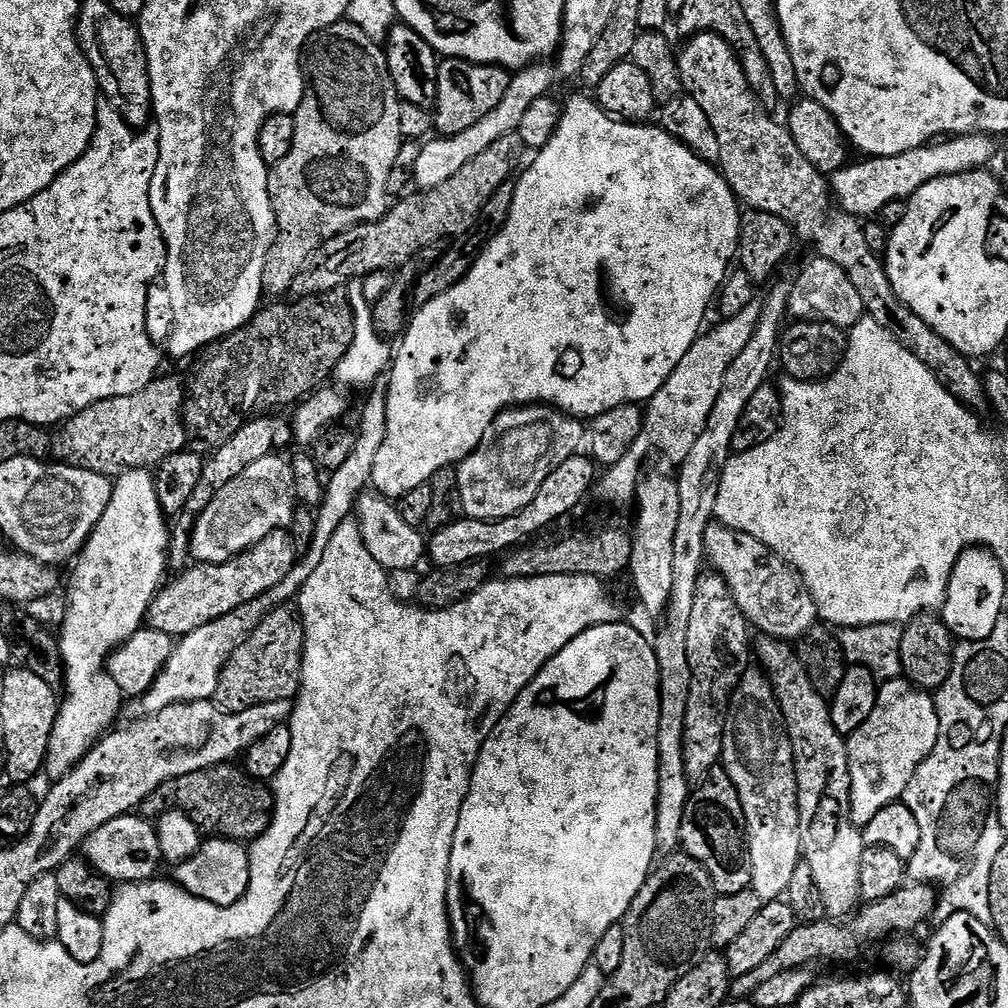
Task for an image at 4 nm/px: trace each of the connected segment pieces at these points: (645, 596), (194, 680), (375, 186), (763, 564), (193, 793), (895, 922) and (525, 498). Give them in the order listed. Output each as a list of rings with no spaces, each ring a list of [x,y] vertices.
[[[645,475],[636,489],[636,528],[632,537],[630,577],[636,596],[652,616],[663,617],[674,594],[674,532],[678,530],[680,494],[677,481],[668,476]]]
[[[384,390],[375,392],[371,393],[373,396],[365,402],[364,410],[360,414],[360,428],[355,429],[356,441],[350,459],[343,466],[338,466],[338,470],[331,472],[329,482],[324,489],[324,501],[319,508],[315,509],[316,529],[308,552],[297,559],[294,570],[290,570],[290,574],[286,574],[286,578],[282,578],[282,582],[278,582],[274,590],[266,590],[266,594],[262,594],[254,602],[246,602],[238,606],[238,610],[206,626],[198,626],[198,630],[179,637],[170,659],[152,684],[151,690],[139,697],[138,704],[141,708],[139,711],[143,715],[153,716],[158,714],[158,710],[166,710],[166,706],[175,704],[212,700],[219,693],[220,675],[226,662],[234,654],[234,650],[238,650],[238,646],[242,646],[242,642],[246,642],[250,634],[254,634],[257,626],[275,608],[291,605],[299,597],[310,574],[318,570],[318,562],[322,562],[322,554],[326,554],[326,546],[330,546],[330,538],[334,538],[338,526],[349,523],[351,516],[348,515],[351,512],[353,515],[357,511],[361,496],[365,495],[366,489],[371,485],[374,461],[378,459],[378,450],[382,450],[382,442],[386,442],[386,422],[388,421],[388,393]]]
[[[351,22],[332,24],[329,28],[323,28],[316,33],[314,39],[306,49],[306,87],[304,97],[294,113],[296,119],[296,130],[294,132],[293,146],[290,147],[290,154],[275,164],[271,169],[270,176],[274,181],[274,195],[272,205],[276,208],[276,242],[272,245],[270,254],[266,258],[264,267],[264,296],[268,298],[284,298],[292,292],[292,283],[298,274],[308,265],[308,259],[318,251],[321,246],[330,238],[342,234],[347,228],[353,228],[359,224],[367,224],[369,220],[380,220],[387,214],[390,207],[390,170],[394,170],[394,158],[398,158],[400,148],[406,143],[402,134],[400,108],[402,101],[398,90],[394,86],[394,78],[390,74],[388,65],[388,53],[377,41],[371,40],[358,25]]]
[[[713,522],[706,530],[707,563],[719,572],[730,586],[749,625],[765,637],[796,642],[818,624],[816,598],[809,581],[787,558],[771,548],[767,539],[751,536],[726,524]]]
[[[232,762],[216,764],[194,774],[167,780],[144,801],[143,811],[156,812],[155,814],[163,814],[169,810],[187,812],[205,833],[219,834],[228,840],[254,841],[270,826],[276,797],[265,781],[256,780],[243,767],[235,768],[236,766]]]
[[[908,882],[903,888],[886,898],[865,903],[855,913],[856,924],[841,922],[836,918],[825,918],[809,924],[797,923],[790,938],[786,938],[786,942],[782,942],[782,946],[778,946],[778,950],[774,950],[774,954],[770,954],[770,958],[766,958],[766,962],[762,962],[762,966],[750,970],[750,974],[742,974],[733,979],[731,995],[737,1000],[755,997],[758,986],[762,986],[762,982],[766,982],[769,978],[774,978],[786,970],[815,965],[815,960],[852,960],[871,940],[881,939],[880,941],[883,941],[885,938],[896,938],[901,934],[915,933],[912,931],[919,924],[926,923],[930,918],[933,919],[937,903],[938,892],[933,885]]]
[[[526,404],[499,412],[479,446],[456,468],[464,516],[470,520],[501,520],[518,514],[538,498],[542,482],[566,458],[577,455],[583,444],[585,447],[585,425],[550,404]]]

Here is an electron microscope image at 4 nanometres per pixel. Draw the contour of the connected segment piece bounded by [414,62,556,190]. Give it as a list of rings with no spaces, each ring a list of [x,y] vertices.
[[[537,62],[528,65],[527,68],[519,69],[512,76],[510,86],[506,90],[506,98],[502,98],[502,102],[498,102],[498,106],[494,106],[494,110],[490,110],[490,114],[486,114],[482,122],[474,122],[474,126],[470,126],[470,130],[462,130],[462,134],[437,135],[421,147],[414,177],[415,187],[427,190],[442,186],[442,182],[450,182],[450,178],[454,178],[454,174],[458,174],[462,166],[474,162],[478,154],[490,150],[490,146],[494,146],[494,142],[498,142],[500,138],[506,138],[511,132],[517,131],[522,118],[526,118],[526,110],[530,110],[530,106],[533,102],[538,102],[538,98],[549,95],[555,84],[556,72],[548,62]]]

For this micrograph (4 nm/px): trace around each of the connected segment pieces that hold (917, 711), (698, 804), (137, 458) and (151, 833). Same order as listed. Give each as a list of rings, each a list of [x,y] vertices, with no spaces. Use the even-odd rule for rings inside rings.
[[[907,678],[881,683],[878,702],[870,718],[866,718],[866,722],[862,722],[862,726],[858,726],[858,730],[854,730],[854,734],[847,737],[853,824],[863,830],[878,815],[878,810],[897,803],[903,797],[904,791],[910,786],[910,778],[914,778],[918,766],[922,766],[924,759],[934,750],[939,733],[940,719],[936,701],[925,689],[917,687]]]
[[[722,766],[710,770],[703,782],[691,789],[682,818],[680,843],[709,874],[720,894],[738,894],[752,887],[752,867],[748,853],[748,823],[742,802],[730,774]]]
[[[163,376],[150,381],[141,392],[94,402],[63,421],[61,432],[54,436],[55,459],[115,478],[132,468],[159,465],[170,454],[185,451],[190,436],[184,423],[186,387],[172,376]]]
[[[129,814],[111,819],[105,825],[87,836],[82,845],[82,854],[86,861],[108,880],[116,884],[140,883],[153,879],[159,872],[164,859],[161,843],[155,825],[138,814]]]

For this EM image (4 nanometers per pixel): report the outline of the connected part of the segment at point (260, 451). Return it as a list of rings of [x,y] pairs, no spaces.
[[[259,416],[248,420],[238,430],[238,434],[234,434],[228,440],[223,441],[213,451],[217,452],[212,457],[210,455],[207,457],[198,487],[195,488],[194,494],[190,494],[190,502],[186,502],[184,511],[180,513],[171,529],[168,546],[169,569],[183,570],[189,567],[192,555],[192,527],[196,524],[196,519],[202,514],[202,510],[206,510],[206,506],[210,506],[210,502],[214,502],[214,494],[218,494],[218,490],[222,490],[222,486],[226,486],[226,482],[234,482],[234,478],[238,478],[238,474],[242,474],[242,470],[246,470],[246,466],[258,462],[258,458],[266,458],[277,451],[276,443],[279,442],[280,435],[283,432],[285,435],[286,432],[285,421],[283,424],[282,421],[275,420],[272,416]]]

